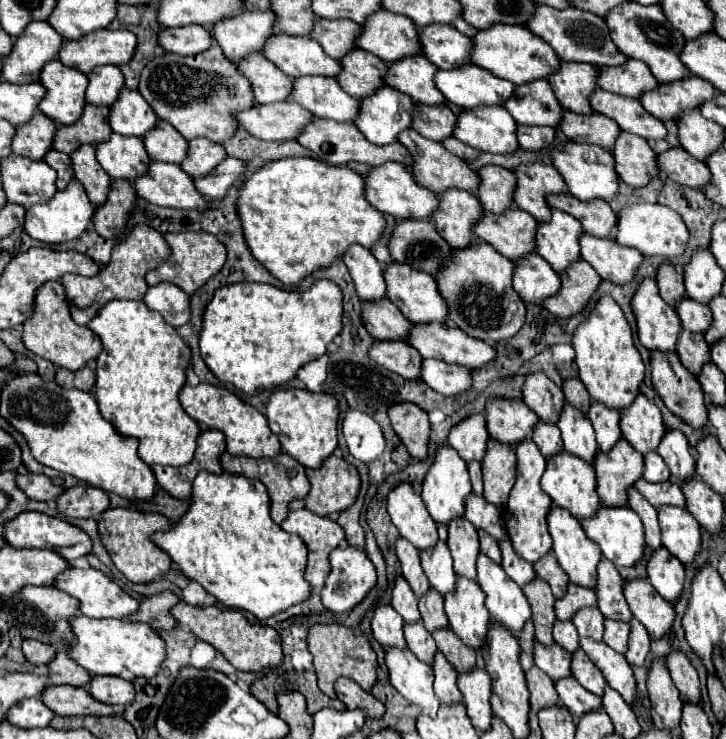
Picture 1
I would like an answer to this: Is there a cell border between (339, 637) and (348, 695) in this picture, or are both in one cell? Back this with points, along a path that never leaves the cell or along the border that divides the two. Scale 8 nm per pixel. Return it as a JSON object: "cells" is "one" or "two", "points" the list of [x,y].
{"cells":"two","points":[[337,699],[334,690],[334,684],[340,678],[343,677],[349,678],[350,680],[357,682],[364,690],[370,691]]}

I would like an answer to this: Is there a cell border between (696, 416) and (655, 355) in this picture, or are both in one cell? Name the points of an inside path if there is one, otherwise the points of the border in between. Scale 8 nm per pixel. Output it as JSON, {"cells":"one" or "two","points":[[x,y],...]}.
{"cells":"one","points":[[681,392]]}

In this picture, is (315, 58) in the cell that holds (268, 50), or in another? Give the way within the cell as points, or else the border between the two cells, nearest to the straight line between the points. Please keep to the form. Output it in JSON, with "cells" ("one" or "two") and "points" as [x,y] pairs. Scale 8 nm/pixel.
{"cells":"one","points":[[292,53]]}

